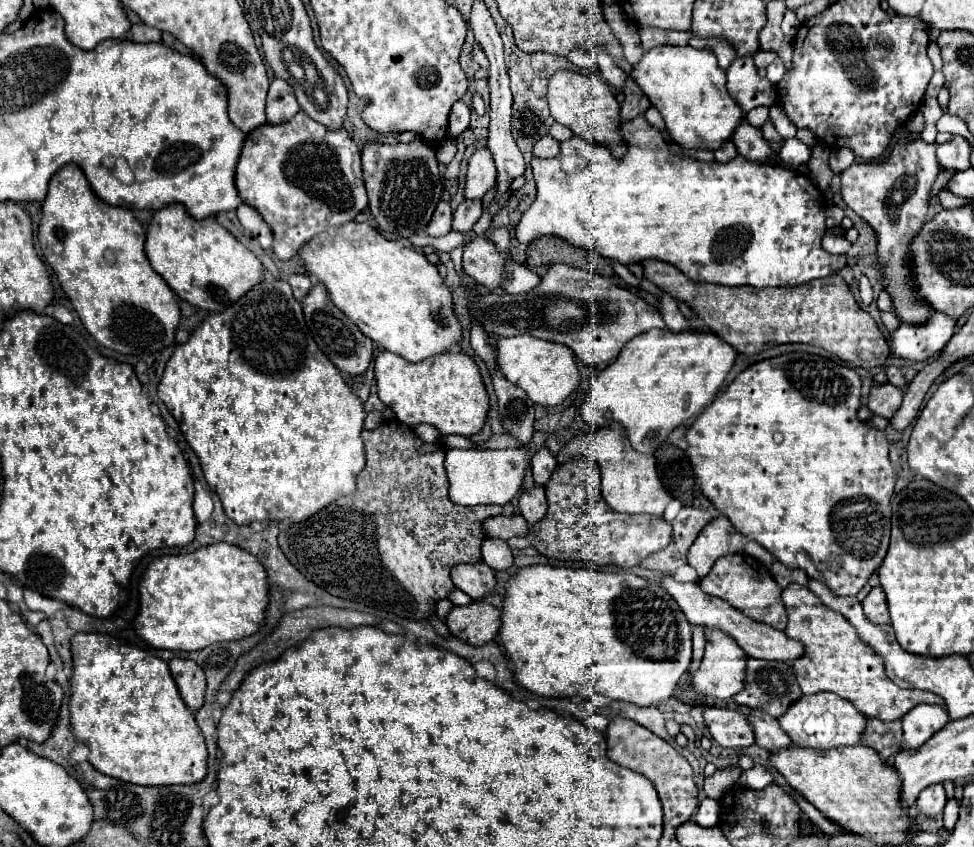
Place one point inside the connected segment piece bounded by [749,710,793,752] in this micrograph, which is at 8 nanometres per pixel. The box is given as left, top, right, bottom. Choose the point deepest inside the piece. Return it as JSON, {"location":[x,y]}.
{"location":[768,733]}

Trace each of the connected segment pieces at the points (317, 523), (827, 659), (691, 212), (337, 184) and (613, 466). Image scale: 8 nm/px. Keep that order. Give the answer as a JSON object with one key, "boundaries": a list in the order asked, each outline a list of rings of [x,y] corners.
{"boundaries":[[[[385,420],[375,430],[363,430],[363,442],[367,466],[357,476],[357,492],[335,500],[307,522],[285,524],[279,534],[279,546],[307,580],[329,594],[345,600],[357,600],[369,608],[407,620],[427,622],[427,618],[435,612],[437,602],[447,598],[455,588],[449,576],[451,568],[463,562],[481,562],[481,544],[487,538],[483,522],[497,516],[501,508],[467,508],[451,504],[447,494],[445,444],[423,442],[413,428],[407,428],[407,424],[401,424],[399,420]]],[[[791,584],[789,588],[783,590],[783,602],[789,616],[785,634],[789,638],[803,642],[805,646],[805,654],[799,660],[789,662],[803,694],[835,692],[851,700],[855,708],[859,708],[865,716],[879,718],[883,722],[893,722],[903,718],[911,708],[915,708],[921,702],[945,708],[943,698],[935,696],[933,692],[903,690],[895,682],[891,682],[885,674],[881,656],[867,642],[859,638],[857,630],[843,614],[827,608],[807,586]]],[[[637,116],[637,118],[629,120],[627,124],[623,124],[623,134],[629,144],[629,152],[621,160],[613,158],[607,146],[599,146],[595,142],[587,142],[577,136],[571,136],[569,140],[559,142],[561,150],[555,158],[549,158],[549,160],[533,158],[531,166],[533,166],[533,174],[535,174],[535,182],[537,182],[537,196],[535,196],[533,204],[525,210],[525,214],[521,216],[521,220],[515,228],[515,236],[519,242],[531,244],[533,240],[537,240],[541,236],[557,236],[557,238],[563,236],[563,240],[575,248],[591,250],[591,252],[599,254],[601,258],[619,262],[623,266],[641,264],[645,260],[661,260],[661,262],[673,264],[675,268],[679,268],[685,276],[689,276],[695,282],[715,282],[715,284],[723,284],[723,286],[745,286],[745,284],[757,286],[757,288],[761,288],[761,286],[799,286],[799,284],[811,282],[815,278],[835,274],[847,264],[847,256],[829,254],[821,248],[821,238],[827,230],[825,228],[825,198],[819,192],[819,188],[815,188],[815,184],[807,176],[799,174],[797,170],[781,168],[779,164],[769,164],[767,168],[759,168],[759,164],[751,164],[749,160],[743,160],[743,156],[737,156],[735,160],[731,160],[727,164],[701,162],[695,158],[673,156],[669,152],[667,142],[659,134],[659,130],[655,130],[651,124],[647,124],[645,116]]],[[[299,112],[297,116],[293,116],[289,122],[283,122],[283,124],[263,124],[255,130],[251,130],[245,138],[245,144],[243,144],[243,150],[241,150],[241,158],[239,158],[239,164],[237,164],[237,176],[235,176],[235,184],[237,184],[237,190],[239,190],[239,196],[245,204],[253,206],[261,216],[263,220],[269,224],[269,228],[273,230],[273,236],[275,236],[275,242],[273,242],[273,254],[279,258],[279,260],[289,260],[293,256],[299,254],[301,246],[307,244],[315,234],[319,232],[325,232],[327,226],[343,226],[347,222],[353,222],[355,216],[367,206],[367,192],[365,192],[365,186],[363,186],[363,180],[361,180],[361,154],[359,154],[359,148],[355,146],[355,142],[351,140],[349,132],[345,128],[341,130],[327,130],[323,124],[311,120],[309,116],[305,116],[305,112]]],[[[611,424],[609,428],[603,428],[591,436],[581,436],[575,438],[567,444],[565,450],[557,456],[557,462],[561,464],[563,460],[569,460],[571,456],[593,456],[597,458],[601,466],[601,484],[603,484],[603,498],[615,512],[625,512],[625,514],[653,514],[653,516],[663,516],[665,506],[673,500],[673,496],[663,488],[657,468],[655,468],[655,458],[653,454],[639,454],[635,452],[629,444],[627,438],[623,436],[623,428],[619,424]]]]}

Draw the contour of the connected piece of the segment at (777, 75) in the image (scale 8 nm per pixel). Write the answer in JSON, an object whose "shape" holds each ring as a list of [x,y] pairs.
{"shape":[[[775,58],[769,66],[767,66],[767,78],[771,80],[771,84],[777,84],[781,80],[781,76],[785,74],[785,66],[781,58]]]}

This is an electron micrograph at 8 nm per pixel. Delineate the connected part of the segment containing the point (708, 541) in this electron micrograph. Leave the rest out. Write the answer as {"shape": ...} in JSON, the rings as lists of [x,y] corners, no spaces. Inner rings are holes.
{"shape":[[[719,514],[699,532],[695,544],[689,548],[689,564],[699,576],[705,576],[715,560],[729,552],[743,552],[743,536],[731,526],[727,516]]]}

